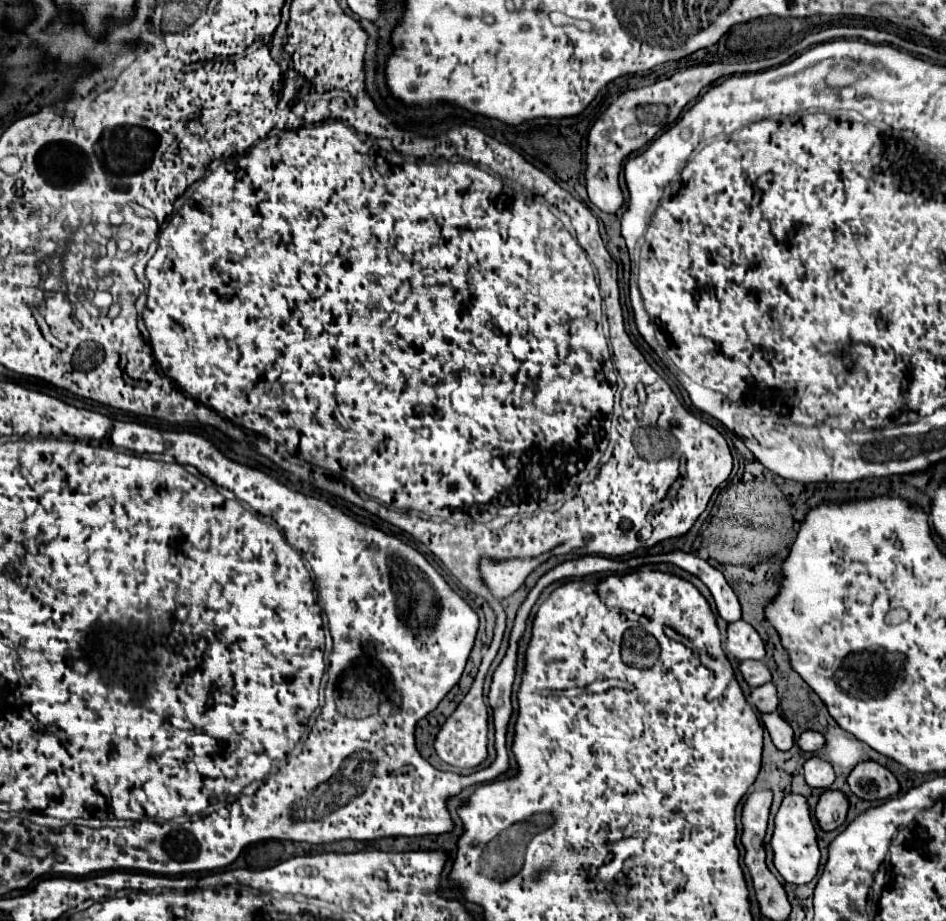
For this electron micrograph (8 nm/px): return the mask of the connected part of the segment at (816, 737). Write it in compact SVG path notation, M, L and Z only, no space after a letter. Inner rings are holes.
M804 731L798 739L798 745L800 745L802 751L814 753L814 751L822 749L822 745L826 745L826 739L824 739L824 735L820 735L816 731Z

